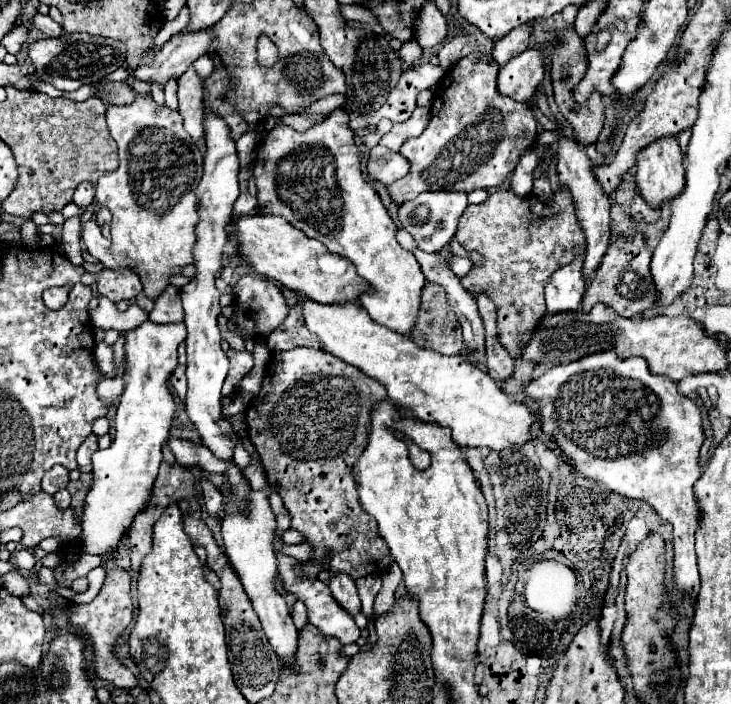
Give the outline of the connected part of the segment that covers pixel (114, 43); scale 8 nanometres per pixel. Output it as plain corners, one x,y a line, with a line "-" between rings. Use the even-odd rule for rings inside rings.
88,33
62,35
58,39
42,39
28,45
28,57
36,67
36,75
62,91
76,91
82,85
96,83
114,73
126,61
126,45
118,39
92,37

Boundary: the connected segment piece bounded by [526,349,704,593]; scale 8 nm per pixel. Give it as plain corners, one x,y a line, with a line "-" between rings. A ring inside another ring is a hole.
614,349
590,353
578,361
554,365
544,375
534,379
526,393
536,397
542,429
554,433
566,457
572,457
572,467
586,479
604,483
610,491
630,499
650,503
662,519
674,527
674,581
684,593
692,593
700,583
694,533
700,527
700,509
694,497
694,483
700,479
700,447
704,443
702,415
698,405
678,391
678,385
662,375
652,375
646,359
620,359

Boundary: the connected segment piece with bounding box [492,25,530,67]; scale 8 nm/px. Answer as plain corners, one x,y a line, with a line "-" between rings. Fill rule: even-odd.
520,25
520,27
512,29
512,33
508,33
502,39
498,39
496,45
492,47
492,61
496,59
496,63
500,67
506,65
512,57
516,57
522,51
526,51
528,37
530,37
530,25

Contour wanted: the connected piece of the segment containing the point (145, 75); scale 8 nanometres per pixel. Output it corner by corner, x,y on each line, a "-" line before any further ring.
208,29
200,33
174,35
162,45
154,61
134,69
132,77
136,81
154,81
164,89
170,79
178,79
200,55
206,55
210,39

